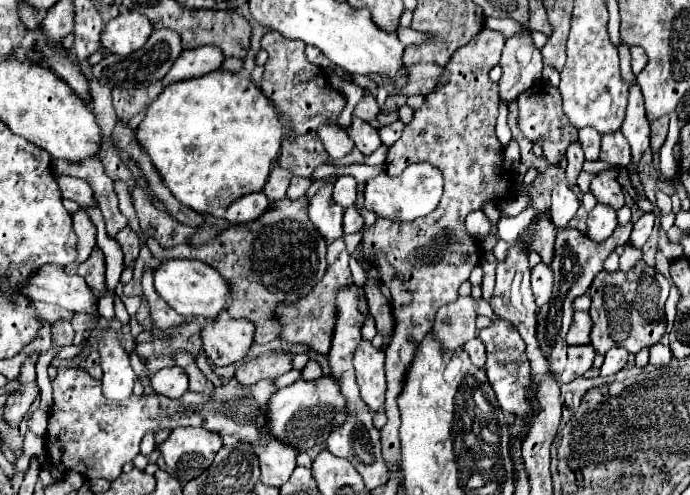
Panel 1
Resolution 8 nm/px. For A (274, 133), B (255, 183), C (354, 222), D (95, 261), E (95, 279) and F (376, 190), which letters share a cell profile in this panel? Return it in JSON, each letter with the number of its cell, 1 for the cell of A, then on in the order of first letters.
{"A":1,"B":1,"C":2,"D":3,"E":3,"F":4}

